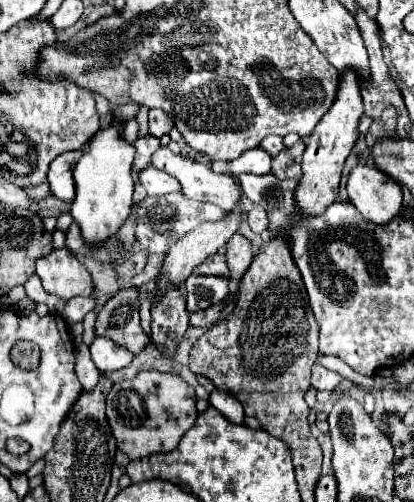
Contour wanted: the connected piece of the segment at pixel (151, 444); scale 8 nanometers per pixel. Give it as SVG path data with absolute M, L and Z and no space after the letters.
M149 370L115 384L107 396L107 420L117 438L119 450L131 460L157 452L171 452L177 448L183 434L195 424L195 400L195 390L177 374Z

